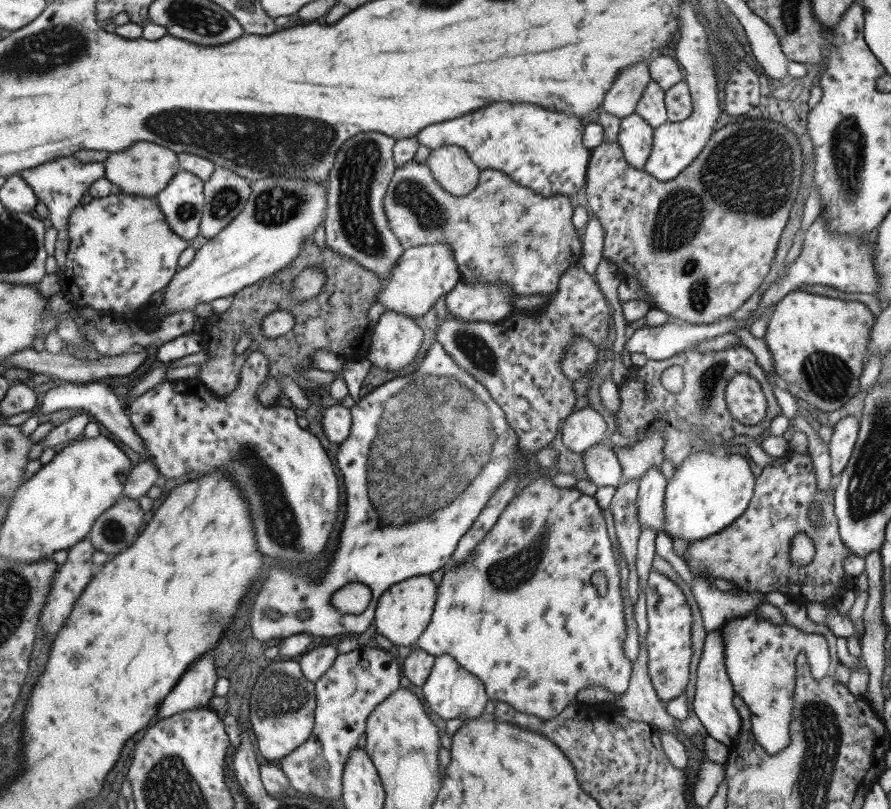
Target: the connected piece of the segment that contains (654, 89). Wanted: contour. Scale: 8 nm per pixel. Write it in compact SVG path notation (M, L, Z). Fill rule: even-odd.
M650 79L645 85L641 97L635 103L633 113L639 114L653 128L668 124L663 97L664 90L653 79Z

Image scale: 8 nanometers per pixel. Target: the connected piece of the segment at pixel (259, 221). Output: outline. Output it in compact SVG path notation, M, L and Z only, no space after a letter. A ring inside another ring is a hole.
M269 176L250 183L250 194L241 212L215 237L208 240L194 252L193 259L185 267L177 270L167 282L163 293L164 302L159 306L159 320L166 313L193 310L196 304L212 303L217 298L231 298L238 290L269 278L285 268L301 250L303 241L311 241L314 231L325 218L327 209L327 186L283 176Z

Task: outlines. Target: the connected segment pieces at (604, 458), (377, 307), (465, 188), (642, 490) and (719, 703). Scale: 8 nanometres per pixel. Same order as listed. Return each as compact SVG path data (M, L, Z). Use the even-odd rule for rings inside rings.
M605 440L587 448L581 459L588 480L595 486L616 487L620 484L622 479L618 458L615 452L606 446Z
M433 244L405 249L391 267L387 282L378 293L376 302L368 309L367 319L371 323L376 323L378 316L385 311L397 312L411 319L419 318L433 307L440 296L446 295L459 278L458 268L449 246Z
M443 145L429 151L425 165L437 185L455 198L462 198L475 189L479 170L465 150Z
M655 465L647 469L638 480L637 500L637 526L638 531L649 527L655 533L663 532L663 497L665 492L665 478Z
M721 628L706 632L703 649L695 672L695 694L691 708L695 716L703 725L706 734L715 738L726 747L732 748L741 729L739 714L733 707L732 698L735 696L732 685L729 683L723 663L723 642L721 642Z

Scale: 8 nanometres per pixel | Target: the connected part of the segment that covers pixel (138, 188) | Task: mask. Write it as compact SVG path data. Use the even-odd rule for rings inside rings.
M135 142L127 150L109 153L104 160L104 178L125 195L138 195L153 198L171 181L180 170L177 155L167 147L151 144L151 142Z

